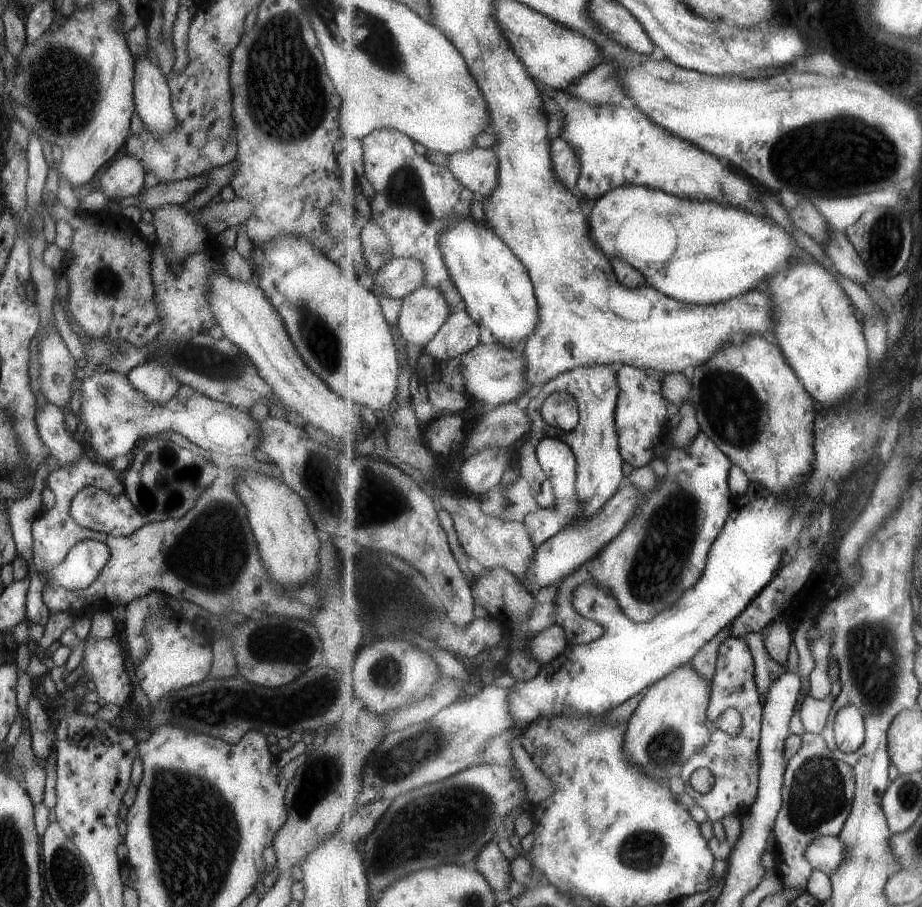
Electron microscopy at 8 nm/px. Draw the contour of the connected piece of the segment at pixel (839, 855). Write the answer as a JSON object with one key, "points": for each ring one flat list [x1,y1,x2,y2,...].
{"points":[[826,835,818,838,804,855,811,860,813,866,832,876,840,866,844,866,844,858,848,858,848,846,842,836]]}

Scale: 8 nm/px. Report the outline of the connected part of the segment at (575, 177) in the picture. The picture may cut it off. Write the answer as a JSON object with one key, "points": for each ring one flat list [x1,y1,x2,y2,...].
{"points":[[560,136,553,140,552,152,558,178,572,190,578,191,578,182,582,176,582,160,578,150,572,148,572,144,566,138]]}

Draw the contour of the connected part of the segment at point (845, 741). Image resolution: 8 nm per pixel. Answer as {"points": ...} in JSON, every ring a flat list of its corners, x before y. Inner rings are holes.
{"points":[[847,705,836,719,837,746,846,754,854,754,866,742,866,718,858,706]]}

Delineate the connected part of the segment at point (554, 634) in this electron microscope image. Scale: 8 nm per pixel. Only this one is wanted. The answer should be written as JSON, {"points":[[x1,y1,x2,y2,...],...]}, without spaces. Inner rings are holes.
{"points":[[558,623,530,637,529,640,530,655,542,665,556,661,570,646,566,630]]}

